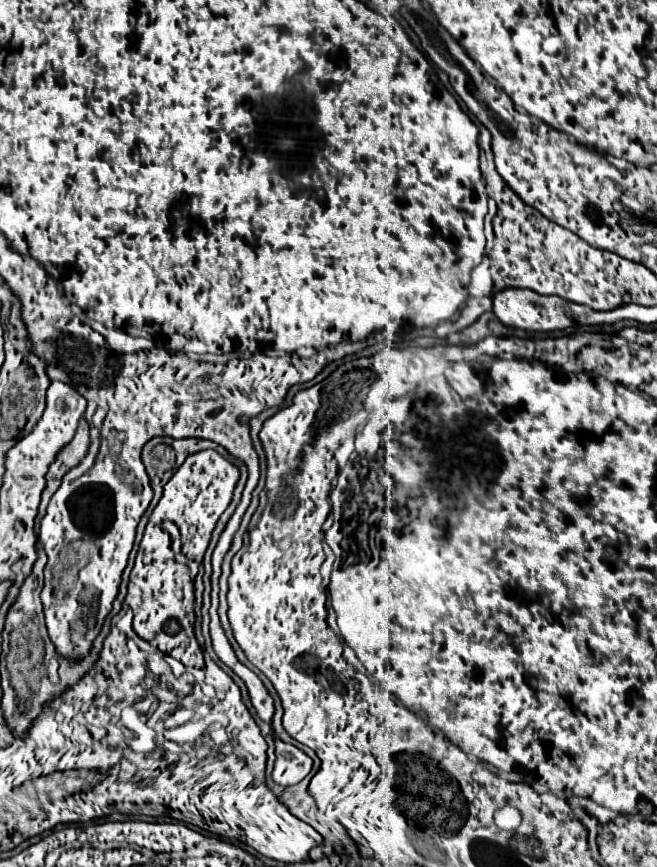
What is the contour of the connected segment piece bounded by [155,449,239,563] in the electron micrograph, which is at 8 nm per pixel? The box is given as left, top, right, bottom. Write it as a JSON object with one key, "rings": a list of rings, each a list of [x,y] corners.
{"rings":[[[199,451],[185,459],[185,463],[177,469],[177,473],[171,477],[171,481],[165,485],[163,497],[156,505],[161,520],[169,519],[179,527],[181,533],[181,551],[185,557],[201,563],[203,555],[209,547],[211,533],[221,517],[221,513],[227,509],[227,505],[233,499],[233,489],[239,479],[239,469],[221,457],[217,451]]]}

